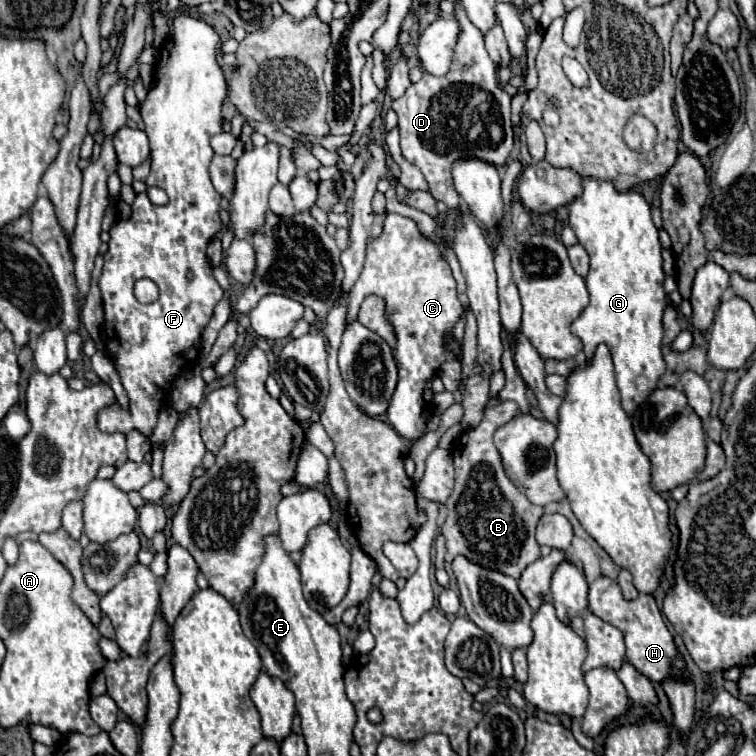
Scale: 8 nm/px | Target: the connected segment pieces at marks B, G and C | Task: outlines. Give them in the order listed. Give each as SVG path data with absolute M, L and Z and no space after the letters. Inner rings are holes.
M513 400L499 402L497 406L485 408L479 426L461 434L459 442L453 446L455 488L445 502L447 520L441 526L441 532L447 538L445 562L453 562L457 556L465 556L483 568L503 572L515 580L519 580L521 572L541 556L541 548L535 540L535 526L543 516L543 506L531 504L527 496L521 494L505 476L501 454L493 444L493 432L519 414L521 410Z
M583 178L583 194L569 204L569 224L591 258L591 270L585 278L589 290L589 306L581 316L571 324L571 332L583 342L583 352L587 362L593 358L593 352L599 344L605 344L611 350L615 364L617 386L621 392L623 410L633 416L633 412L649 398L649 392L655 390L657 380L663 376L667 364L661 354L663 338L663 310L667 306L667 294L663 290L663 258L659 230L653 224L651 208L645 198L635 192L617 192L611 182L599 182L595 178Z
M387 214L381 236L371 240L367 248L365 268L353 290L365 290L385 300L387 320L397 340L393 358L399 368L399 380L387 408L387 420L403 438L417 440L425 434L425 408L433 408L433 378L443 362L457 360L461 348L453 336L453 326L461 318L463 306L457 298L451 268L439 244L421 236L411 218Z

